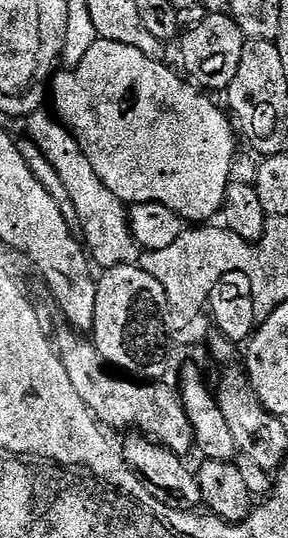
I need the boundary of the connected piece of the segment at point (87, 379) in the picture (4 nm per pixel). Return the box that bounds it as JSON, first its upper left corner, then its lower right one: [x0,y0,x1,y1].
[60,338,195,455]

